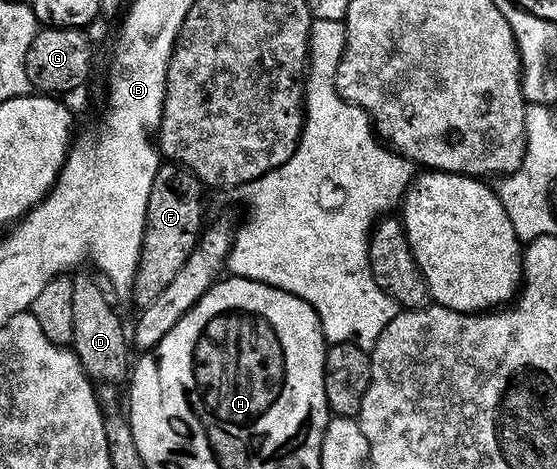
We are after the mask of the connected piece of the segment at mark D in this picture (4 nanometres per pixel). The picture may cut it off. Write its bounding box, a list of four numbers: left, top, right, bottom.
[71,268,130,385]

